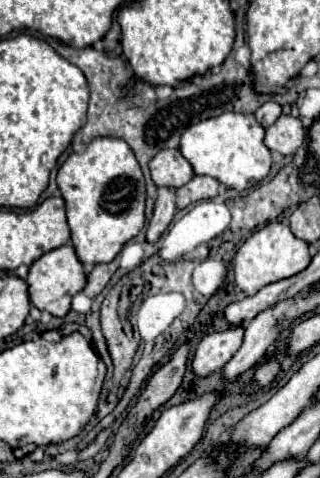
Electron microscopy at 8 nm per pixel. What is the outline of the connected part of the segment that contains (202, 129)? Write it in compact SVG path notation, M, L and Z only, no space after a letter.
M221 113L189 127L181 135L179 151L191 163L195 175L209 175L225 187L245 191L263 181L271 169L271 151L263 143L265 129L257 125L253 115Z

